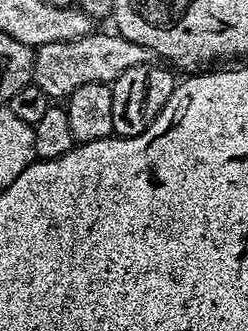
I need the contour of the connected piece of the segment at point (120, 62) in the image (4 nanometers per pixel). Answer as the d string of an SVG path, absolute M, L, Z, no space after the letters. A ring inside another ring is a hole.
M95 31L89 36L72 42L42 44L34 53L33 84L51 98L68 98L80 86L89 83L113 85L128 70L141 64L149 65L155 59L154 52L128 38Z

